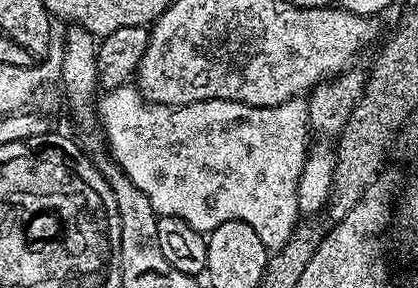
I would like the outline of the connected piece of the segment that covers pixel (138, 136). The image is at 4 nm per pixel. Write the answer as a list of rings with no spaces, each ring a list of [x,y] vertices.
[[[127,84],[118,86],[115,90],[107,90],[97,99],[96,118],[100,126],[102,122],[102,130],[106,133],[106,142],[110,145],[111,155],[109,154],[109,157],[114,165],[128,176],[128,180],[132,180],[132,184],[136,184],[136,188],[140,188],[140,192],[144,192],[144,196],[148,196],[148,200],[152,200],[152,208],[161,217],[176,216],[180,220],[184,220],[184,224],[203,232],[220,228],[220,224],[224,224],[228,220],[240,220],[255,229],[260,240],[264,240],[267,251],[270,252],[284,248],[284,244],[288,244],[288,240],[294,235],[294,229],[300,224],[296,190],[300,172],[304,168],[306,151],[312,142],[312,137],[310,138],[310,134],[312,135],[310,103],[305,97],[290,98],[284,104],[275,106],[249,106],[243,102],[220,100],[219,98],[193,102],[187,106],[165,106],[147,102],[146,97],[138,91],[137,85]]]

